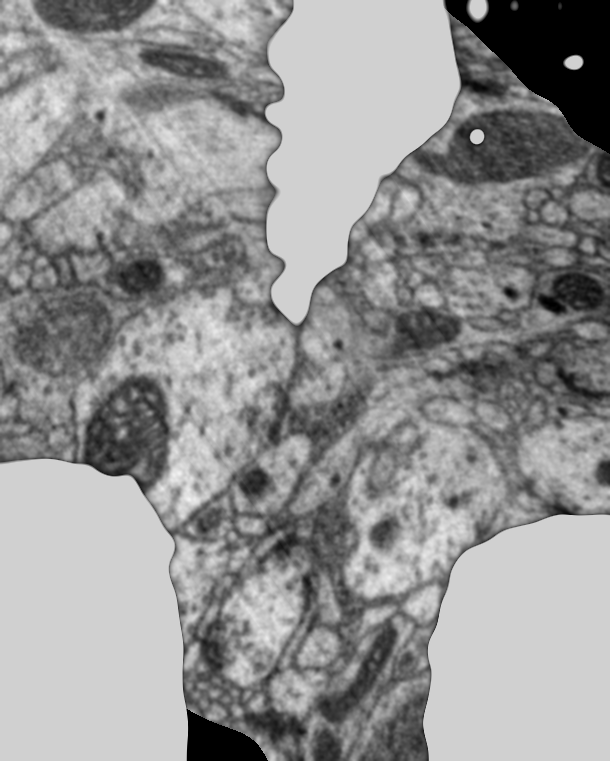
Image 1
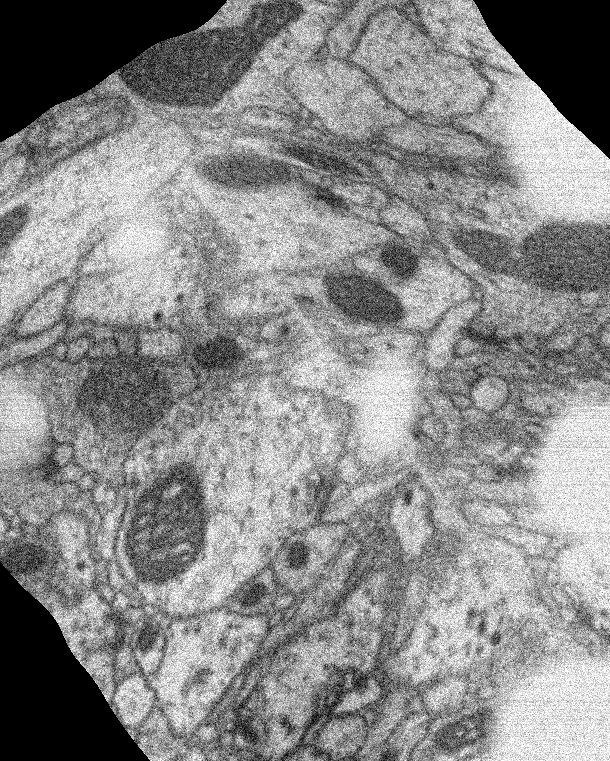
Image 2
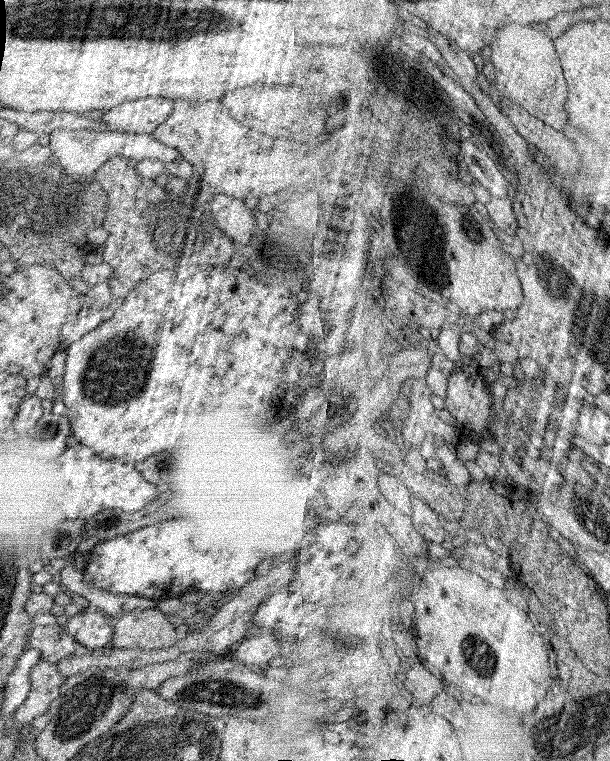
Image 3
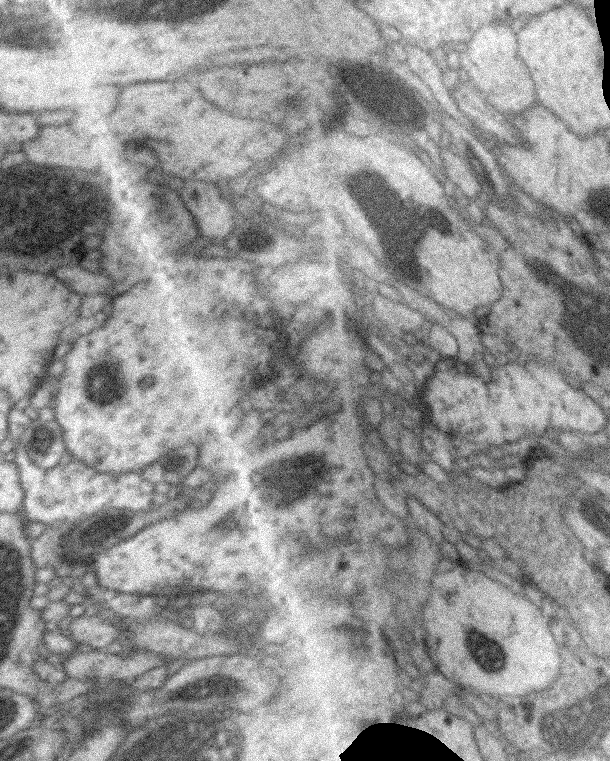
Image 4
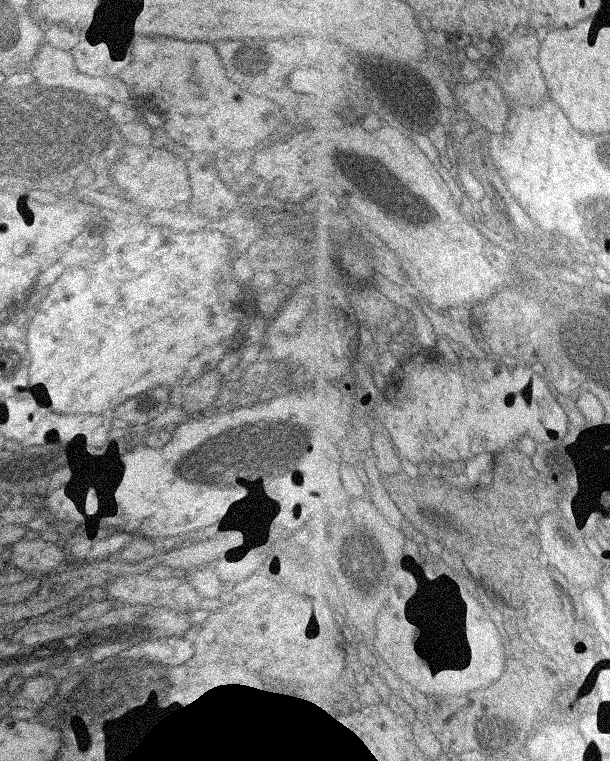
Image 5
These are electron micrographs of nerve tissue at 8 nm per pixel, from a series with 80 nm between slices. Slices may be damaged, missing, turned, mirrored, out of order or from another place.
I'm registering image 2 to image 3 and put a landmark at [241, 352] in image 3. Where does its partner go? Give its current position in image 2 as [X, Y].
[259, 454]

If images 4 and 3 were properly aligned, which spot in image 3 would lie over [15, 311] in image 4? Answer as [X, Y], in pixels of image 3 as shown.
[33, 300]

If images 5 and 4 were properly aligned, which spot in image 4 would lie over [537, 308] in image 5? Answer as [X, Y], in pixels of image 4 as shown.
[553, 301]

